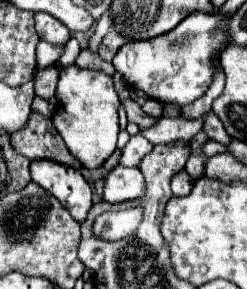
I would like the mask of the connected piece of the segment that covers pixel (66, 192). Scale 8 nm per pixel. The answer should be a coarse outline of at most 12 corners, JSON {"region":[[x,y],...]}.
{"region":[[52,160],[30,164],[32,180],[84,222],[92,188],[76,168]]}

